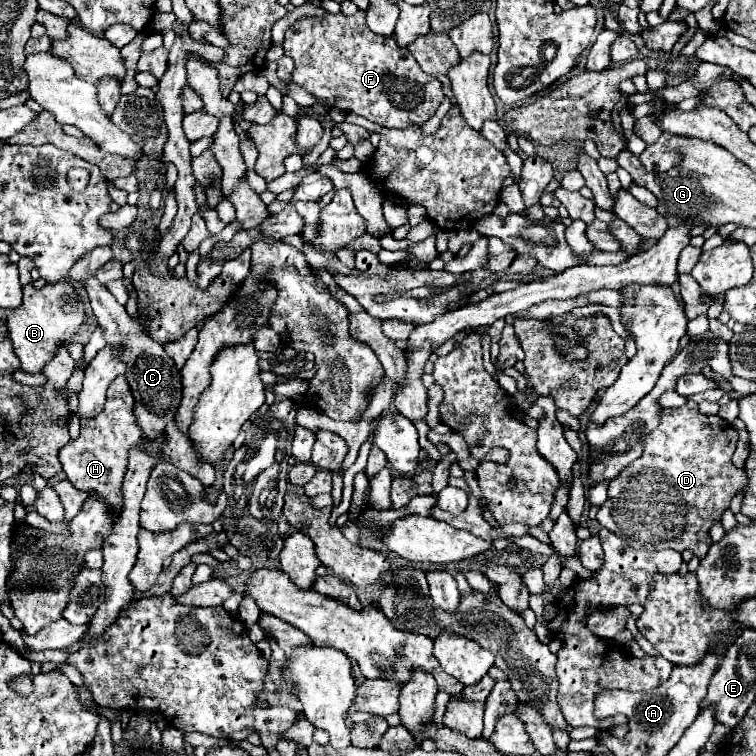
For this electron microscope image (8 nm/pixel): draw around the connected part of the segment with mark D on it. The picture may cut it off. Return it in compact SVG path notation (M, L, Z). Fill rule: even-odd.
M686 402L680 408L664 408L660 424L644 440L644 452L638 460L628 464L616 480L608 484L608 500L600 506L596 520L600 526L614 534L620 534L624 542L632 548L644 550L664 550L676 548L692 550L700 560L712 546L710 526L720 522L720 516L730 508L732 498L748 488L748 476L732 464L732 454L736 450L738 434L734 426L720 416L704 416L696 402Z

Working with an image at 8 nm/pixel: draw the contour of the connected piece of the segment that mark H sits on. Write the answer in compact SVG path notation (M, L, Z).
M116 376L108 386L108 400L104 412L100 412L96 420L82 420L80 438L66 444L64 452L60 452L60 462L68 480L76 488L84 492L96 492L98 496L104 496L104 500L112 502L112 516L116 520L120 510L120 482L124 480L128 450L140 442L140 428L136 428L132 416L132 392L126 378Z

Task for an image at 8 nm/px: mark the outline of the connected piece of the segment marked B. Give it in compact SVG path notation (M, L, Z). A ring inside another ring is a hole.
M68 280L46 284L44 288L34 288L32 284L24 286L24 300L16 310L8 310L8 332L14 342L14 352L22 362L24 372L40 372L48 360L52 360L60 340L68 340L78 332L84 322L84 302L76 286Z

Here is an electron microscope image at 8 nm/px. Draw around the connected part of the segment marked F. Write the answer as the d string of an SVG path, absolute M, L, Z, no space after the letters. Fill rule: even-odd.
M364 10L352 16L338 12L324 18L300 18L288 28L282 48L294 60L294 84L308 90L326 108L354 112L384 128L424 124L444 98L442 84L424 74L406 48L400 48L394 38L368 30Z

